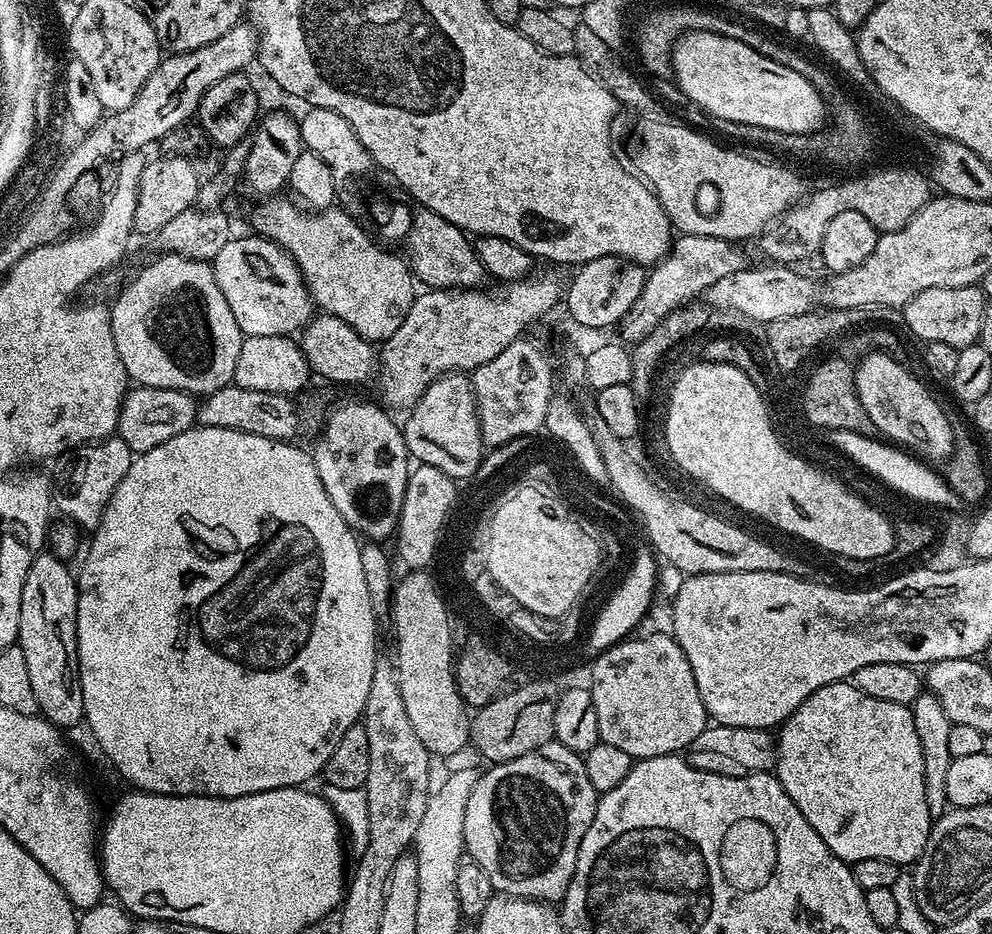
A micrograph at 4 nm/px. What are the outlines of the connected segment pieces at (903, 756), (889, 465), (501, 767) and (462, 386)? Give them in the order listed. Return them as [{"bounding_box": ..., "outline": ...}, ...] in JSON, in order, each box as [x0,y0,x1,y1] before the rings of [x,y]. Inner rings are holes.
[{"bounding_box":[774,682,934,866],"outline":[[[851,682],[827,684],[814,690],[814,694],[810,694],[810,698],[806,698],[806,702],[802,702],[802,706],[798,706],[798,710],[794,710],[794,714],[790,714],[790,718],[779,725],[776,736],[774,775],[778,778],[782,790],[786,790],[786,794],[790,794],[790,802],[794,802],[794,806],[798,806],[798,810],[802,810],[802,818],[806,818],[806,822],[810,822],[810,826],[814,826],[818,838],[822,838],[822,842],[826,842],[826,846],[830,846],[832,853],[849,865],[854,862],[862,862],[862,858],[886,858],[886,862],[894,862],[901,866],[915,865],[926,846],[928,836],[932,833],[934,818],[926,806],[922,742],[918,742],[918,730],[914,730],[911,707],[898,702],[881,702],[879,698],[870,698],[870,694],[862,694],[862,690],[858,690],[856,685]]]},{"bounding_box":[816,428,963,512],"outline":[[[833,428],[819,429],[816,436],[822,443],[836,448],[854,463],[874,474],[886,485],[904,496],[934,506],[947,506],[950,512],[958,512],[963,509],[963,500],[948,485],[945,477],[939,471],[938,473],[934,472],[929,463],[914,457],[911,453],[895,445],[880,441],[875,437],[860,435],[856,431],[834,430]]]},{"bounding_box":[464,743,598,902],"outline":[[[558,743],[543,744],[538,750],[530,750],[530,754],[522,754],[522,758],[508,760],[504,764],[492,764],[489,772],[484,772],[474,786],[474,794],[470,794],[470,802],[466,802],[466,830],[464,831],[464,847],[470,860],[477,864],[490,878],[493,893],[501,896],[517,896],[523,900],[541,902],[563,901],[566,890],[572,881],[574,866],[578,862],[578,850],[582,846],[582,838],[586,830],[590,830],[590,822],[594,822],[598,793],[590,786],[590,777],[586,774],[586,766],[581,753],[571,752],[566,746]]]},{"bounding_box":[402,372,486,482],"outline":[[[458,372],[439,376],[411,407],[408,421],[402,424],[409,457],[442,470],[442,474],[457,482],[473,477],[485,459],[486,445],[480,433],[480,420],[476,417],[476,396],[472,393],[471,379]]]}]

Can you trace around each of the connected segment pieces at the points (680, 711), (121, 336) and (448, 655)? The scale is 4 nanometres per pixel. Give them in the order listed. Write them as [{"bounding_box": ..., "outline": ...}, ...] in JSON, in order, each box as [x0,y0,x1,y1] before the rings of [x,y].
[{"bounding_box":[590,633,710,761],"outline":[[[664,633],[625,638],[591,661],[590,675],[600,743],[619,746],[632,756],[633,761],[683,753],[690,742],[694,742],[694,738],[709,727],[710,717],[702,702],[702,694],[698,694],[694,670],[690,670],[690,662],[686,662],[686,654],[682,654],[682,646],[678,646],[673,635]]]},{"bounding_box":[110,252,245,398],"outline":[[[165,252],[157,257],[110,304],[114,346],[118,346],[118,358],[122,358],[122,366],[126,366],[126,374],[133,385],[182,390],[203,398],[209,392],[232,383],[238,350],[242,350],[245,335],[240,331],[222,289],[218,287],[209,261],[191,260],[189,256],[180,256],[177,252]]]},{"bounding_box":[390,571,470,757],"outline":[[[409,571],[395,581],[390,601],[390,621],[396,627],[396,656],[394,667],[396,681],[402,690],[402,702],[406,702],[406,718],[414,726],[414,734],[422,738],[422,746],[433,757],[451,757],[470,743],[470,712],[460,696],[457,682],[451,678],[454,670],[454,655],[451,642],[450,622],[447,607],[440,595],[432,589],[430,578],[424,572]]]}]

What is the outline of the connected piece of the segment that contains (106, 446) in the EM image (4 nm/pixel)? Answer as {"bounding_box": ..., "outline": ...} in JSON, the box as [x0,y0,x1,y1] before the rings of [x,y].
{"bounding_box":[50,438,133,530],"outline":[[[119,438],[84,442],[79,446],[69,447],[59,453],[55,457],[56,465],[53,466],[52,472],[50,471],[55,511],[59,515],[61,512],[64,515],[61,517],[67,523],[76,525],[77,529],[85,530],[84,528],[88,528],[87,530],[95,530],[98,522],[102,522],[104,508],[110,502],[114,490],[118,490],[118,482],[122,482],[122,478],[126,478],[126,470],[130,470],[133,455],[130,446],[126,446],[126,442],[122,442]]]}

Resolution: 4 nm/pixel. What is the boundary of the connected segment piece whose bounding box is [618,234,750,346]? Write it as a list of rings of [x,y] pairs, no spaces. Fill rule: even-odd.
[[[680,234],[672,241],[668,252],[654,265],[644,277],[642,294],[638,294],[638,302],[620,320],[618,331],[619,339],[625,345],[637,344],[668,312],[672,312],[681,304],[695,301],[707,293],[718,278],[727,278],[729,274],[738,274],[738,270],[749,267],[750,260],[740,253],[741,245],[731,240],[714,238],[706,234]]]

